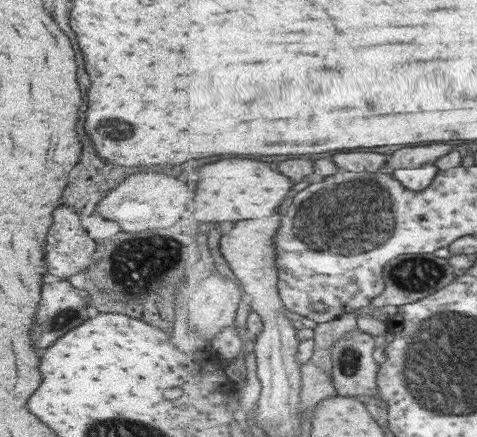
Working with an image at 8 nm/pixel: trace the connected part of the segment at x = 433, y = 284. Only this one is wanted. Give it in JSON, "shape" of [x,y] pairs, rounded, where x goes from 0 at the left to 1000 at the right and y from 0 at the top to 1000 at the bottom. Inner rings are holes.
{"shape":[[[908,579],[851,581],[824,593],[805,616],[805,645],[809,661],[805,670],[786,682],[778,693],[778,707],[826,698],[832,705],[899,680],[954,645],[960,634],[958,618],[945,609],[937,590],[916,588]]]}

